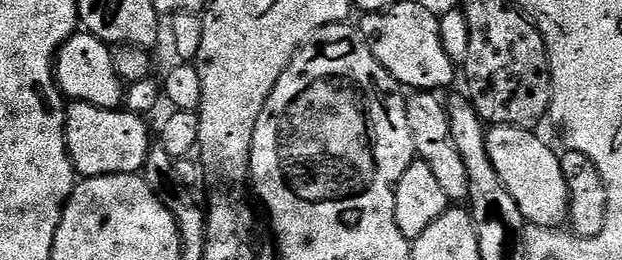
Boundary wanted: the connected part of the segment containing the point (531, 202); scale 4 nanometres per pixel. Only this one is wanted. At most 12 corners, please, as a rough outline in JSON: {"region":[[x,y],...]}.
{"region":[[492,126],[486,152],[525,223],[560,226],[570,199],[531,130]]}

